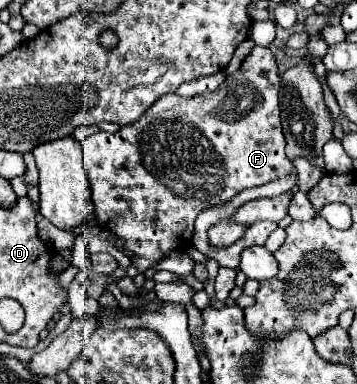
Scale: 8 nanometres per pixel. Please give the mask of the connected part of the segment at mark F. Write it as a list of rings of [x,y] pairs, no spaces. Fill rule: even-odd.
[[[257,45],[239,71],[231,73],[217,91],[191,99],[175,93],[163,95],[135,123],[121,127],[117,133],[99,131],[85,139],[85,167],[91,181],[97,225],[123,239],[123,251],[139,271],[147,271],[173,249],[187,249],[193,223],[201,211],[233,199],[243,189],[297,173],[285,155],[279,89],[281,77],[275,57],[269,49]]]

